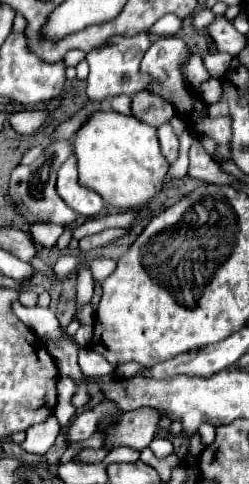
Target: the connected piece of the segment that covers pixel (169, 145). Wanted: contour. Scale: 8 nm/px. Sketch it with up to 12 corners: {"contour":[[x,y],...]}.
{"contour":[[169,124],[157,128],[161,152],[169,164],[179,158],[179,138]]}

